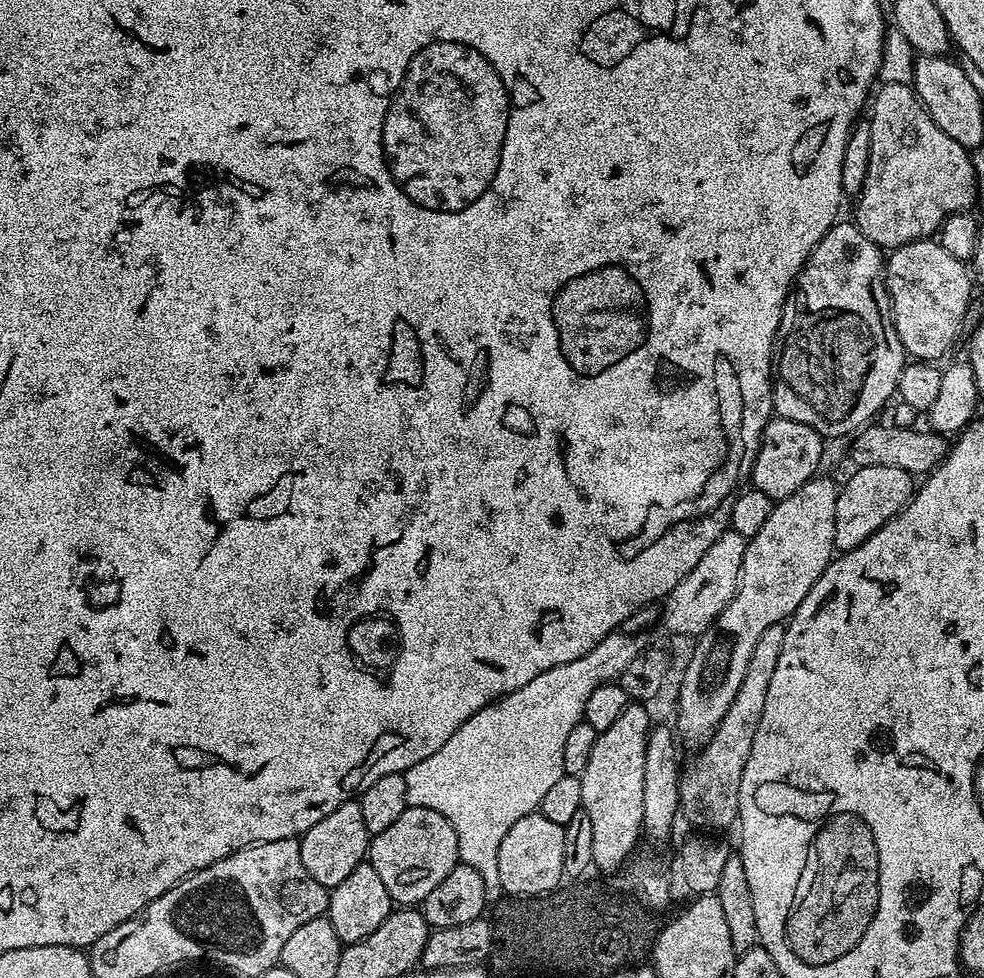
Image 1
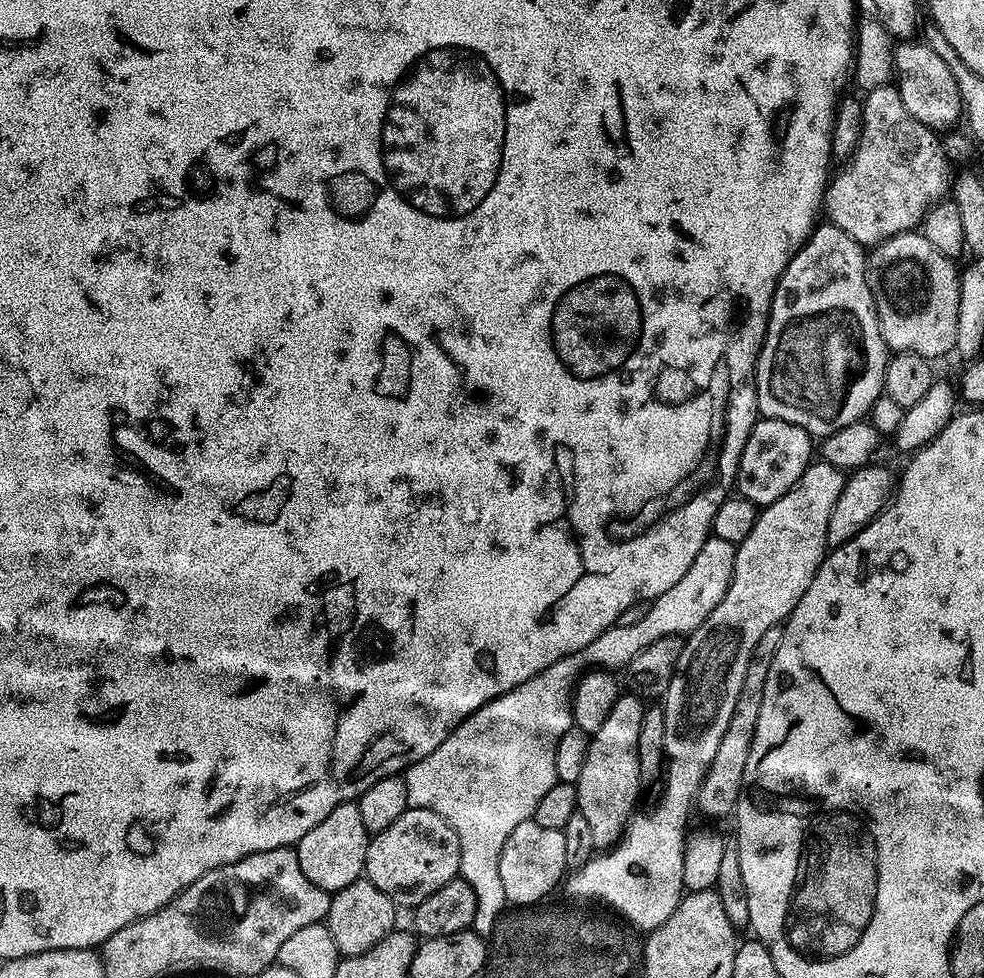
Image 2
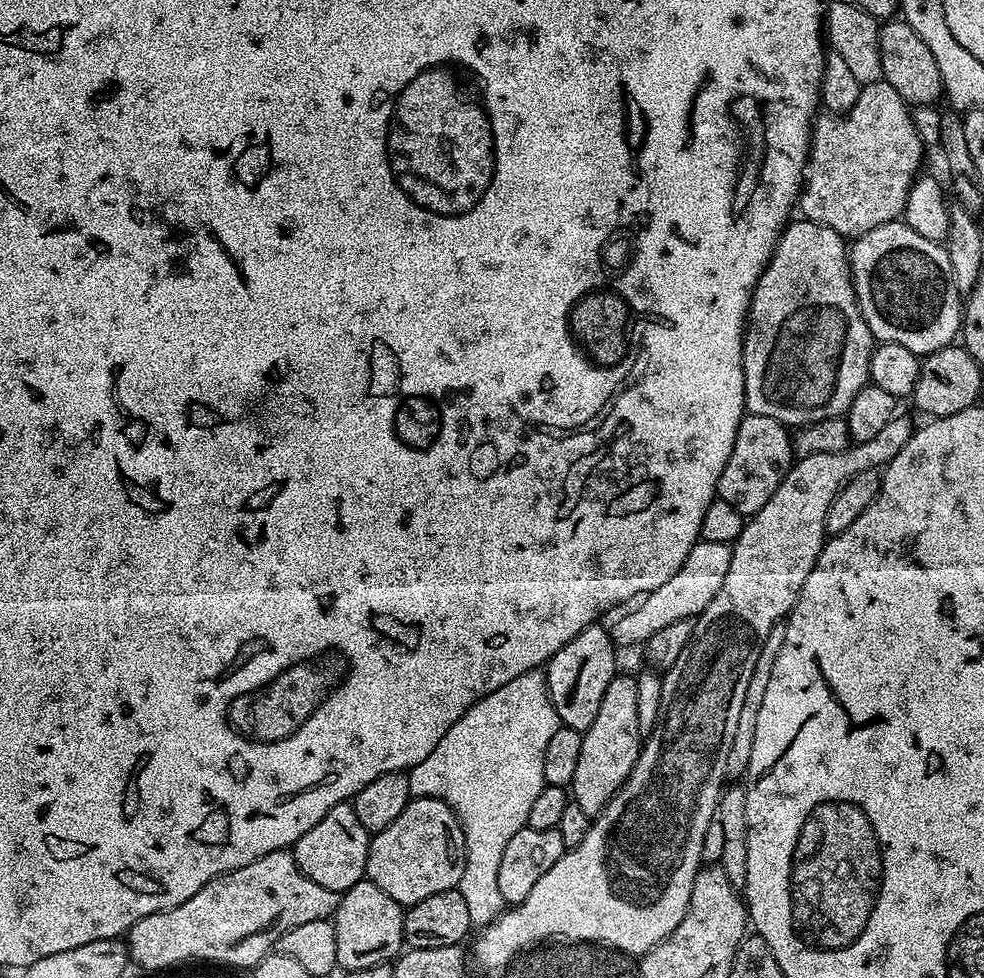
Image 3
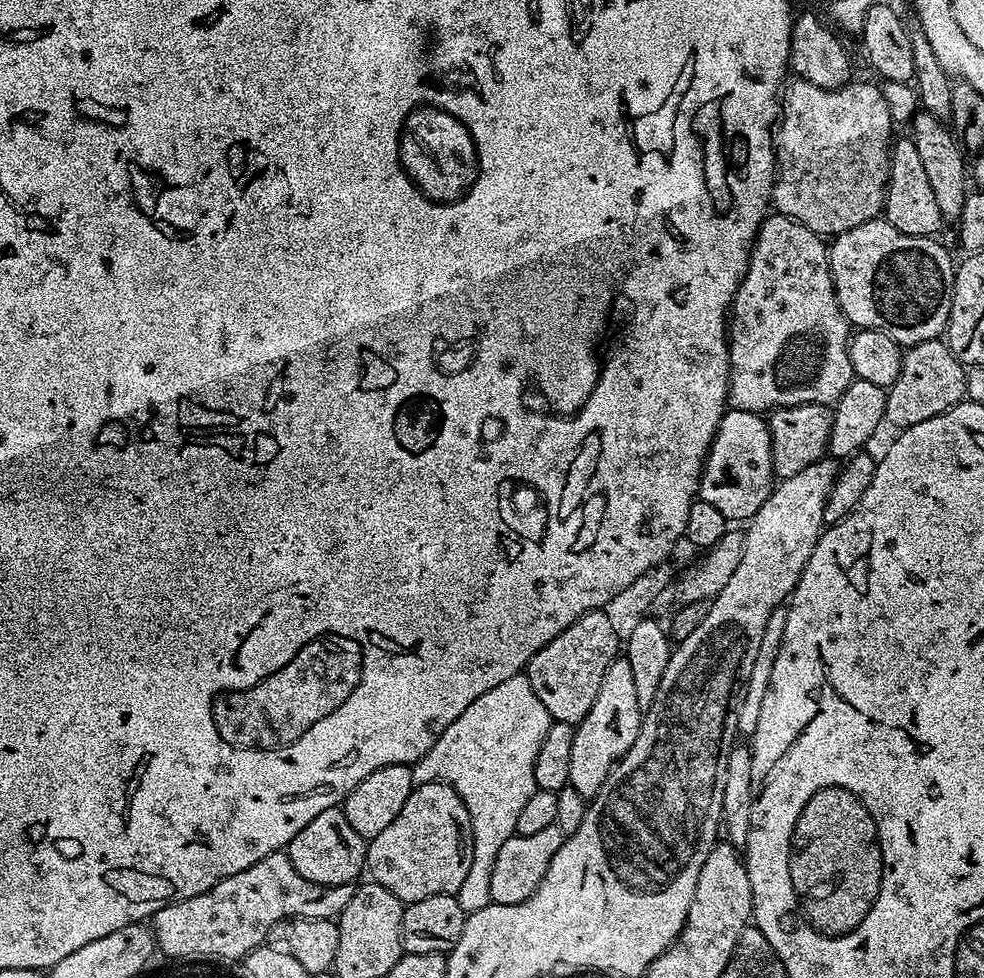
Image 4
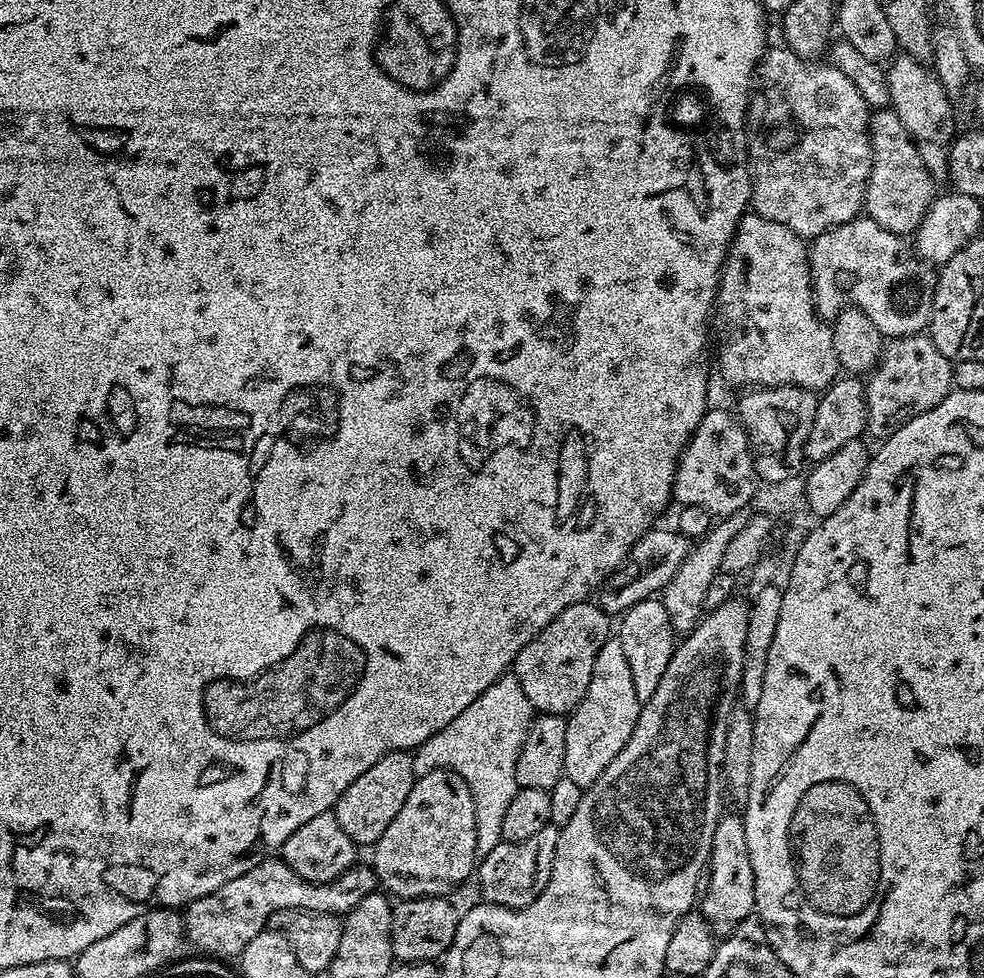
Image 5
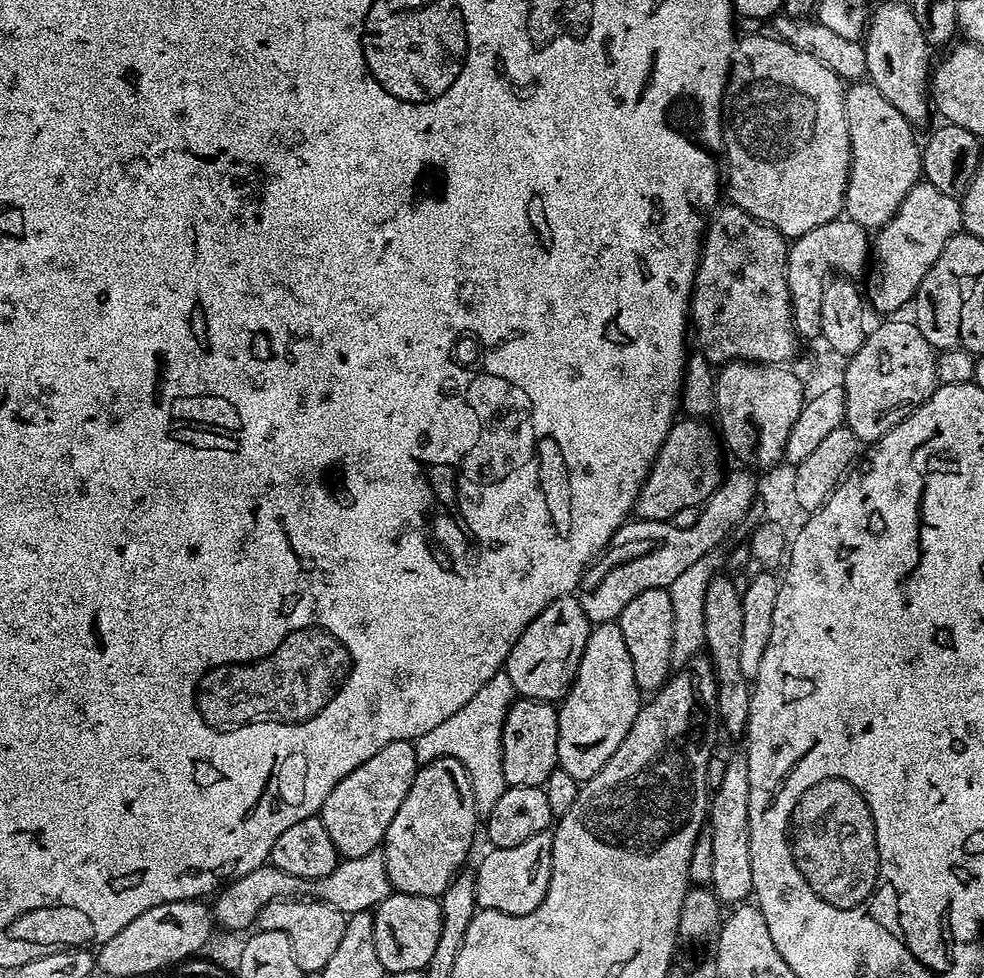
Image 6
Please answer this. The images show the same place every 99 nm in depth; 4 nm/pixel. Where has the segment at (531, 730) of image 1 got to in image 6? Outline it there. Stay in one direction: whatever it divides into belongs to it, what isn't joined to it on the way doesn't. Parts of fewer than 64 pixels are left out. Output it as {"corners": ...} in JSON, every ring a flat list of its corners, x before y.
{"corners":[[501,670,462,706,462,710,450,714,446,722,434,726,427,734,422,734,415,740,417,765,429,764,438,758,454,758,466,766,466,774,470,774,470,786,474,790,476,811,487,814,494,810,498,798,509,788,502,774,502,730,506,722,506,714,512,701,517,699,514,686,507,672]]}

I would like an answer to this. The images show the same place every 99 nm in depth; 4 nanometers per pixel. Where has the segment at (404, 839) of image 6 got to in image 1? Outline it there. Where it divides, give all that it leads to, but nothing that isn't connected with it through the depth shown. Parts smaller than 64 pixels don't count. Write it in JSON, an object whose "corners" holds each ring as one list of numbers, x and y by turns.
{"corners":[[408,807,387,830,369,839,366,860,382,877,392,901,400,906,416,906,460,863,458,834,442,814]]}

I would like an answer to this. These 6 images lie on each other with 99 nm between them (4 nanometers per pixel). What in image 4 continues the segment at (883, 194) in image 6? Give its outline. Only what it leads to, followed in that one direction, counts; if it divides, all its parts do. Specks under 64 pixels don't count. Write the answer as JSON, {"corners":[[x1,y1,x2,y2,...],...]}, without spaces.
{"corners":[[897,139,890,148,888,165,888,186,884,193,883,219,889,220,902,234,915,236,937,235,936,231,945,223,938,210,938,201,934,198,934,190,926,179,926,170,922,167,922,157,918,154,915,139]]}

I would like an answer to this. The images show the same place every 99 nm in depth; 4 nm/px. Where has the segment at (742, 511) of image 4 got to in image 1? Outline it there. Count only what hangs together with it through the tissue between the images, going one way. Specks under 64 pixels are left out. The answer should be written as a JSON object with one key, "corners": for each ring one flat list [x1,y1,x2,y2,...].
{"corners":[[776,416,768,421,758,446,758,454,754,458,751,487,769,496,772,501,785,500,798,486,812,479,821,471,820,459,824,456,825,437,802,422,794,422,790,418]]}

